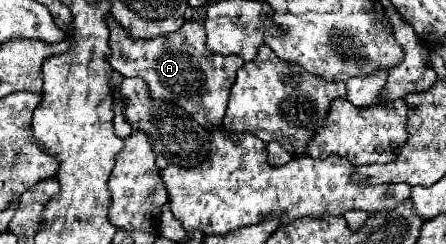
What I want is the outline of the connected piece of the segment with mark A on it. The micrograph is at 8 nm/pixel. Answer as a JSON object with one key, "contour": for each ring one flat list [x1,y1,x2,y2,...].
{"contour":[[112,17,108,19,108,27,110,27,110,41,108,41,108,45,112,49,112,55,108,57,108,63,116,71,120,71,126,77,142,77,148,83,150,97,154,101,178,103,202,127,218,129,222,125,222,117,226,113,230,89,232,89,232,83,236,79,236,69,244,63,242,57,238,57,238,55,218,55,218,53,210,51,206,47,204,27,198,21,186,21,178,31,174,31,170,35,158,35,158,39,130,39,130,35,126,35,126,29,120,27,120,23,114,23]]}

